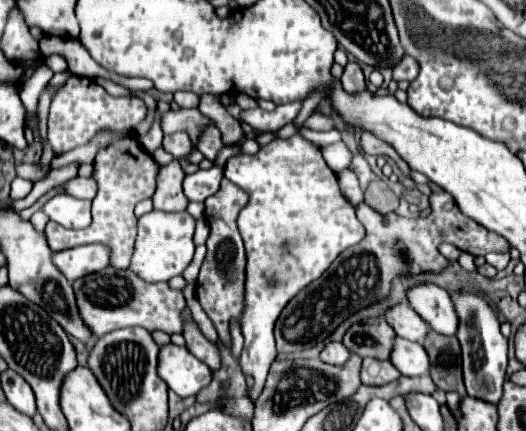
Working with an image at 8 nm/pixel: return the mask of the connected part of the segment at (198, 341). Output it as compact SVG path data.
M185 308L181 312L181 318L185 322L185 330L183 330L183 338L185 338L185 346L189 348L189 352L199 358L201 362L205 362L209 368L217 370L219 364L221 364L221 358L219 358L219 352L217 352L217 346L207 342L205 336L199 332L193 316L191 316L191 310Z

